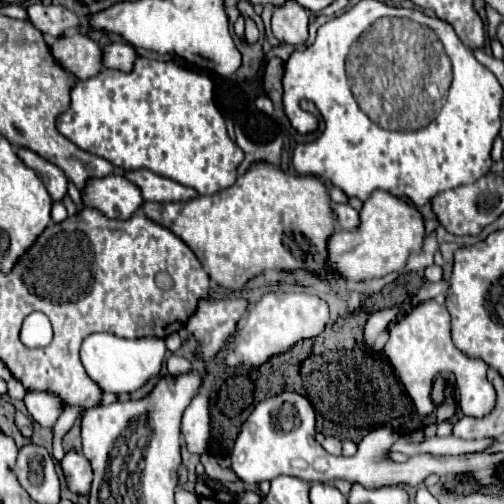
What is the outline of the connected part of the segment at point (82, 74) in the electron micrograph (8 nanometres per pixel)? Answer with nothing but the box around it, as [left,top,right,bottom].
[49,34,101,80]

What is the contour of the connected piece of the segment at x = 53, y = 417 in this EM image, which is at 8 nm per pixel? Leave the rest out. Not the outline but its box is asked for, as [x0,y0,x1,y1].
[25,390,63,426]

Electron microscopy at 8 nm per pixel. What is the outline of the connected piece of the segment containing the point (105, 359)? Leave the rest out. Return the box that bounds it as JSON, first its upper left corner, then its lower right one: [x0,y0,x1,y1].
[81,332,167,394]

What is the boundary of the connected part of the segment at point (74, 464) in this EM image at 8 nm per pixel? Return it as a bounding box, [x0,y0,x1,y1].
[61,452,91,494]

